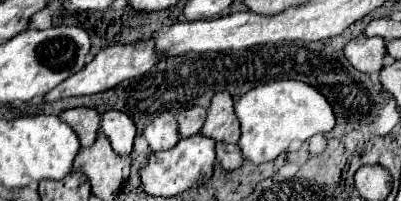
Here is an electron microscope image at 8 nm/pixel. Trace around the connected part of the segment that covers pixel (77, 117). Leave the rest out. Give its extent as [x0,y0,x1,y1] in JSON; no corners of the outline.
[59,108,99,146]

